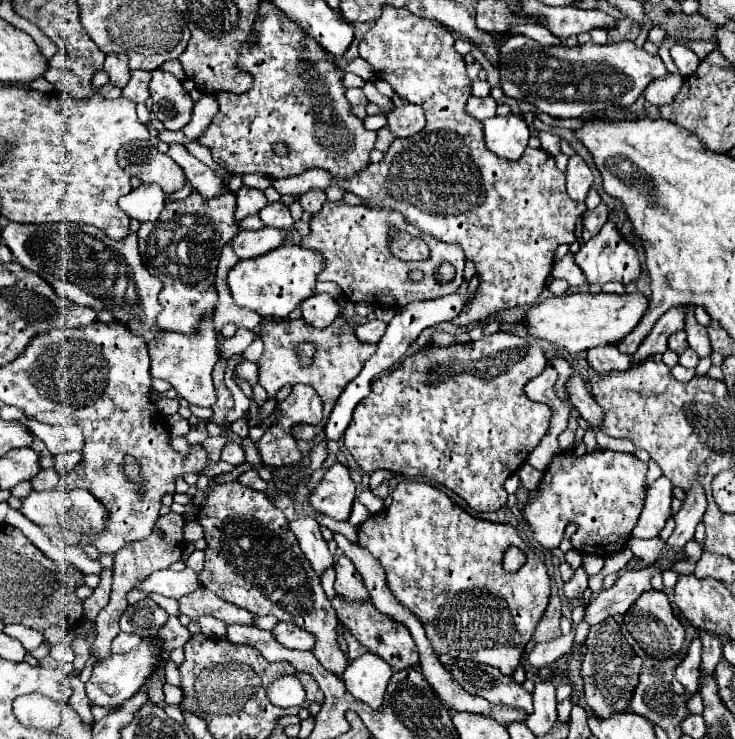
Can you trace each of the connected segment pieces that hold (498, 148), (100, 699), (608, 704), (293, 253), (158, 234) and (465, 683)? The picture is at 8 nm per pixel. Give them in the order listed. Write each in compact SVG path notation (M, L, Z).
M493 116L485 122L485 142L501 158L517 160L529 142L529 130L521 116Z
M147 636L141 640L141 644L127 652L127 654L115 654L111 652L107 660L101 660L93 666L93 674L89 678L89 682L85 684L87 686L87 696L91 700L91 704L97 704L97 706L121 706L125 700L129 700L131 696L135 696L139 692L139 688L151 678L151 674L157 670L157 666L169 658L169 652L159 646L161 640L155 638L155 636Z
M613 618L603 620L599 626L593 626L589 630L589 636L585 640L585 658L581 664L581 676L585 700L597 718L601 716L601 720L605 720L611 718L613 714L629 710L629 700L633 698L633 692L639 684L641 666L643 666L641 658L633 652L633 648L619 630L619 624Z
M283 244L265 256L253 260L239 260L229 270L229 290L237 306L249 308L263 318L287 318L291 310L299 308L301 300L315 294L317 276L325 264L319 252L311 252L297 244Z
M225 186L225 192L215 198L203 198L193 190L185 200L165 202L157 222L141 224L139 254L145 268L163 280L159 304L163 312L155 318L157 328L173 330L191 336L201 318L211 314L217 304L215 272L221 248L239 232L233 216L235 194Z
M461 662L447 670L469 694L481 696L491 704L521 708L531 714L531 692L527 692L511 676L505 676L501 670L475 662Z

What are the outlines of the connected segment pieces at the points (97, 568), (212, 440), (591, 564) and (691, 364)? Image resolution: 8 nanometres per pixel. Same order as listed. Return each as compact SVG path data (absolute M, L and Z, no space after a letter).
M75 546L67 548L65 560L75 564L83 574L101 574L101 570L103 570L103 566L97 560L91 560L81 548L75 548Z
M222 433L220 436L216 437L208 437L204 443L203 447L205 450L207 450L208 454L208 461L207 466L210 466L211 464L215 464L219 462L220 455L222 452L223 447L226 444L225 434Z
M583 554L583 570L587 572L587 576L599 574L603 568L603 558L601 556L593 556L593 554Z
M687 348L681 356L679 356L679 364L685 366L685 368L695 368L699 364L699 356L693 348Z

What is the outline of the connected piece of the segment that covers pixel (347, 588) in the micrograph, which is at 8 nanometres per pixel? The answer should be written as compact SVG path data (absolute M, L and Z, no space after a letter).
M341 556L333 564L333 568L337 572L337 580L335 580L337 596L343 596L347 602L365 602L365 600L369 600L369 592L363 584L361 576L353 568L353 562L347 556Z

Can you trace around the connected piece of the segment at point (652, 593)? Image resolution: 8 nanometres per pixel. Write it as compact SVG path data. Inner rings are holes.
M649 590L645 594L641 594L633 608L625 614L625 626L629 630L629 634L639 642L639 646L653 658L669 658L673 654L677 654L683 646L685 640L685 628L679 622L679 618L673 614L673 608L669 604L669 598L665 592L661 590Z

